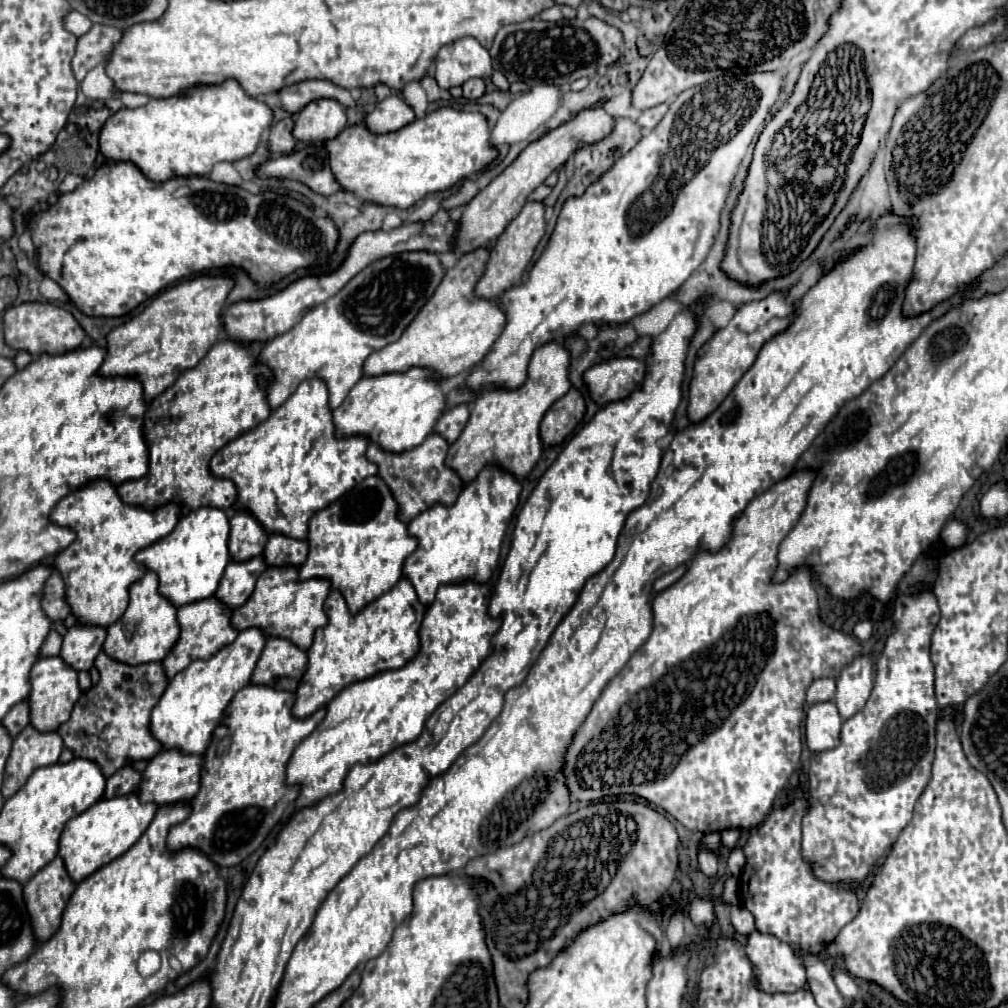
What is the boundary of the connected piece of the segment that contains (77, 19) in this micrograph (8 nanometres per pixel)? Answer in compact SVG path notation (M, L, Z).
M71 12L71 14L65 16L65 26L67 26L67 30L73 32L75 36L83 36L83 34L87 34L87 30L91 30L93 22L91 22L87 16L79 14L79 12Z

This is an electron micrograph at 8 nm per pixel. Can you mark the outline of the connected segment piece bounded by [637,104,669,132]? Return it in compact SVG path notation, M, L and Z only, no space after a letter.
M659 104L659 106L653 106L653 108L645 110L645 112L641 112L641 116L637 118L637 124L639 124L645 132L653 130L653 128L661 122L663 114L667 112L667 108L669 108L669 104Z

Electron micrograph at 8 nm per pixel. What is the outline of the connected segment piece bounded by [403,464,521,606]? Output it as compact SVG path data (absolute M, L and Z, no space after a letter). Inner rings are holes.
M487 464L475 480L471 480L455 504L433 504L409 522L409 534L419 538L417 550L405 560L403 576L411 580L419 600L429 606L441 584L475 580L487 582L499 562L505 530L519 504L521 482L499 464Z

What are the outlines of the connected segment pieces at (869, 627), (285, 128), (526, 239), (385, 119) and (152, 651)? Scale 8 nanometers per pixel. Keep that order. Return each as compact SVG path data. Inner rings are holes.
M863 620L863 622L859 622L859 624L855 626L855 630L853 630L853 634L855 634L855 638L857 638L859 642L865 642L865 640L871 636L871 632L873 632L873 624L871 624L871 620Z
M283 118L271 128L269 134L269 150L273 154L289 154L295 148L295 138L291 134L293 130L293 118Z
M527 202L519 216L511 220L511 224L503 230L503 234L497 238L493 250L491 250L491 258L487 262L487 270L485 276L479 280L475 292L481 298L495 298L501 292L509 290L511 286L515 286L521 280L521 274L525 272L527 264L533 258L533 252L537 248L537 244L541 242L541 238L545 236L545 204L543 202Z
M391 94L383 102L379 102L377 108L371 114L367 114L367 118L363 122L367 124L367 128L371 132L385 134L385 132L399 130L399 128L411 124L413 120L415 120L415 112L405 102L405 98L399 94Z
M149 570L139 582L131 586L129 596L131 596L131 602L125 614L107 628L107 640L103 644L103 650L111 658L131 666L163 660L173 650L181 634L177 608L165 596L159 594L159 578L153 570Z

